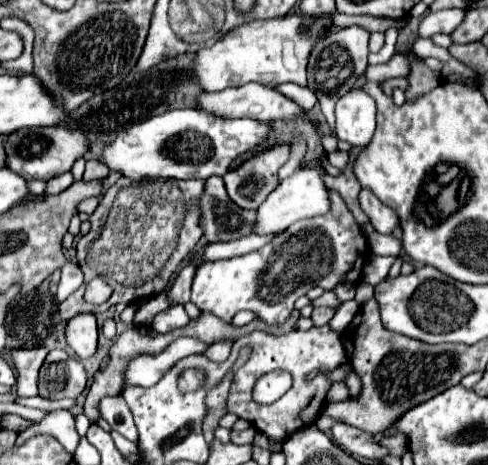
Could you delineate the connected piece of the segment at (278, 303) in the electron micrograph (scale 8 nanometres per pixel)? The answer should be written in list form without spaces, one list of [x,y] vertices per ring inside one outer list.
[[[330,191],[330,201],[332,201],[332,209],[326,215],[304,219],[290,225],[274,239],[274,243],[268,243],[266,247],[250,255],[232,257],[224,261],[206,261],[202,267],[198,267],[198,275],[192,283],[192,303],[198,309],[208,309],[224,323],[232,323],[234,315],[244,309],[252,309],[266,323],[284,323],[294,309],[294,301],[306,295],[312,287],[322,285],[322,289],[334,289],[340,283],[354,283],[354,285],[360,283],[362,261],[364,255],[368,255],[366,235],[336,191]]]

